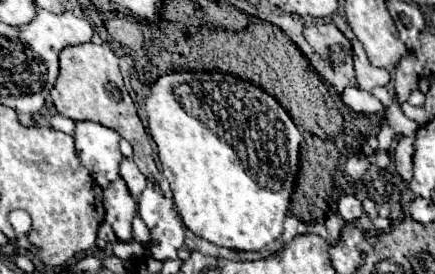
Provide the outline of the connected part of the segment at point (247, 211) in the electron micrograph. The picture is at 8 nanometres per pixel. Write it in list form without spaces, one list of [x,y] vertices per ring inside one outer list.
[[[181,71],[161,75],[145,97],[149,133],[157,143],[163,177],[169,181],[173,201],[189,231],[219,247],[259,251],[283,233],[283,219],[299,171],[299,145],[303,141],[289,113],[261,87],[221,71]]]

